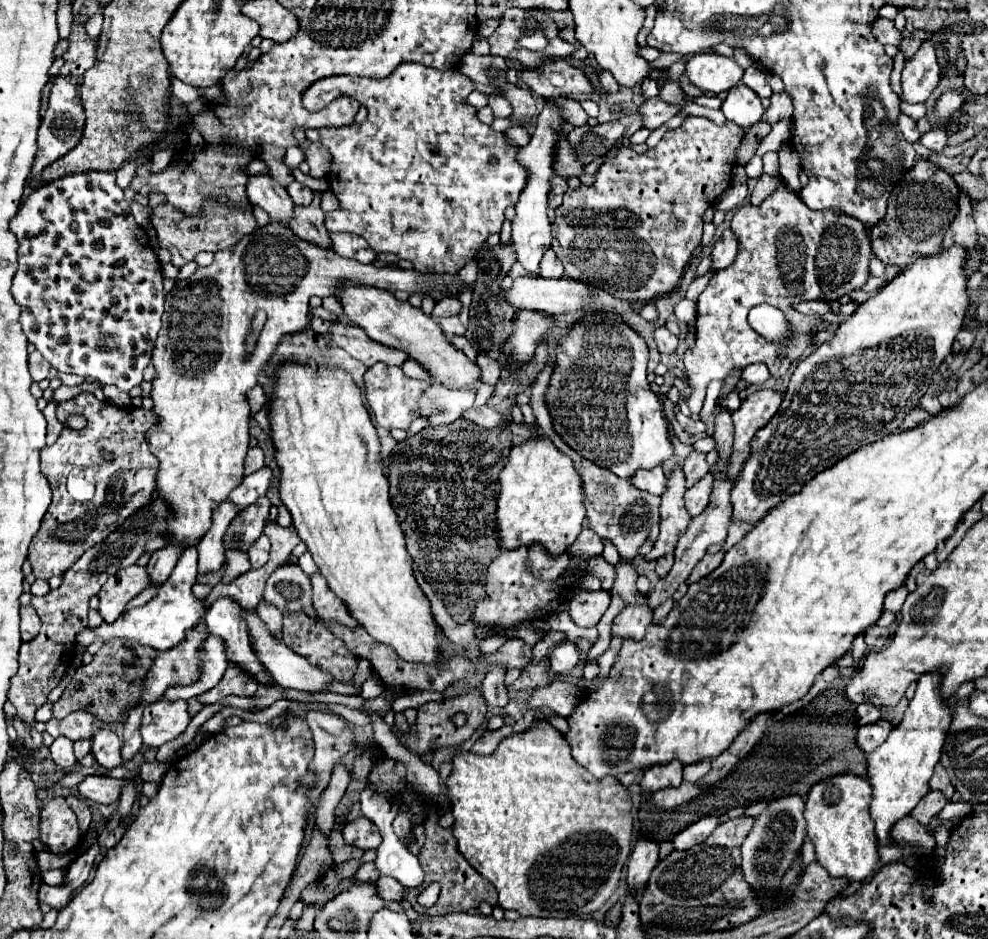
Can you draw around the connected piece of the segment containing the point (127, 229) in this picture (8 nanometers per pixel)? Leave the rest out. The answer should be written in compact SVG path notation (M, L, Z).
M87 171L87 173L75 173L67 175L63 179L55 179L51 183L43 183L39 189L35 189L19 207L15 217L9 223L11 231L15 233L19 241L19 271L13 277L11 293L15 295L15 301L21 307L19 323L23 327L23 333L27 335L29 343L35 345L35 349L61 373L73 373L81 377L97 379L103 385L115 385L119 391L131 391L135 385L143 381L143 369L151 363L151 351L153 343L157 339L157 333L161 329L161 315L163 315L163 275L161 275L161 263L149 243L149 237L143 227L139 227L131 215L131 207L125 201L123 189L115 183L115 173L101 173L101 171Z

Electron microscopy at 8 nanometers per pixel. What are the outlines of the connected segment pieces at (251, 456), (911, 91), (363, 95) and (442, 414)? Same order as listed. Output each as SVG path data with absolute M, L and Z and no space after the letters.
M251 447L245 457L245 475L251 475L263 467L263 449Z
M925 39L919 51L907 59L901 71L901 85L903 85L903 101L909 103L923 103L931 95L931 91L941 81L939 63L935 57L935 49Z
M401 63L385 79L367 79L367 77L359 77L359 75L335 75L335 77L325 77L325 79L319 79L317 83L313 83L303 93L303 107L307 111L319 111L319 109L327 107L339 95L351 95L351 97L355 97L369 111L369 117L363 123L359 123L357 127L327 127L327 129L319 129L321 143L329 149L329 153L333 157L327 181L329 181L331 191L339 199L339 209L335 209L335 211L331 211L331 213L325 215L325 227L327 227L327 231L329 233L355 233L355 235L363 237L371 245L373 251L395 253L395 255L399 255L399 259L413 261L415 269L421 271L421 273L449 273L449 275L457 275L459 269L467 261L471 261L475 257L475 253L483 245L483 241L491 233L499 233L501 231L505 209L509 205L517 203L519 193L523 191L523 187L527 183L527 171L515 161L517 147L507 145L503 133L495 133L495 131L491 131L489 125L483 125L477 119L477 109L465 103L465 97L473 89L475 89L475 85L471 83L471 79L467 79L463 73L459 73L455 69L437 71L437 69L419 65L419 63Z
M431 383L419 399L419 415L429 421L431 427L449 425L463 417L473 407L475 391L469 387L451 389L439 383Z

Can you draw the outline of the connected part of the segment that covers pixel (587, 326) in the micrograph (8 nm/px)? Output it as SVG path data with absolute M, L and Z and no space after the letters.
M619 315L583 317L557 339L553 375L545 393L553 429L561 435L561 439L581 457L613 471L623 479L631 479L637 469L653 469L673 455L673 445L669 443L663 417L663 405L647 381L647 361L647 343Z

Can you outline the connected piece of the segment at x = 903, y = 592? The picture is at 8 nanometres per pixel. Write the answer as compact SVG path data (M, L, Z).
M905 585L899 587L899 589L895 589L895 591L891 591L885 597L885 609L891 611L891 613L899 613L901 607L903 607L903 603L905 603L905 599L907 599L907 595L909 595L909 591L907 591Z

